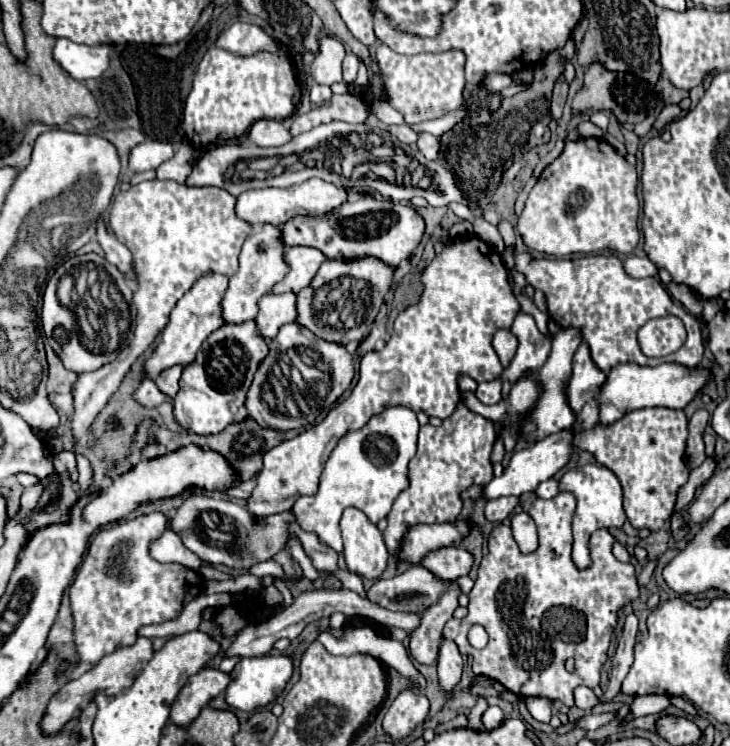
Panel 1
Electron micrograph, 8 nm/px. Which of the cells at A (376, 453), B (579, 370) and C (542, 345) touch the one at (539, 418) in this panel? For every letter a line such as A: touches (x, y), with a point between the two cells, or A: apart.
A: apart
B: touches (568, 379)
C: touches (547, 358)

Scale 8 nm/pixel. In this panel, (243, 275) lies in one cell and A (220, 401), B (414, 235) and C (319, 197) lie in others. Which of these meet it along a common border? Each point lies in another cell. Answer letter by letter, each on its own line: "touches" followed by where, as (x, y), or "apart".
A: touches (240, 323)
B: touches (281, 238)
C: touches (270, 224)

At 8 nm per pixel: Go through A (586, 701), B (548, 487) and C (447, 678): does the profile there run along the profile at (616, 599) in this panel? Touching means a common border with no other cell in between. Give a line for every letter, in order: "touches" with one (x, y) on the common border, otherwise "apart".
A: touches (575, 688)
B: touches (549, 498)
C: touches (455, 643)

